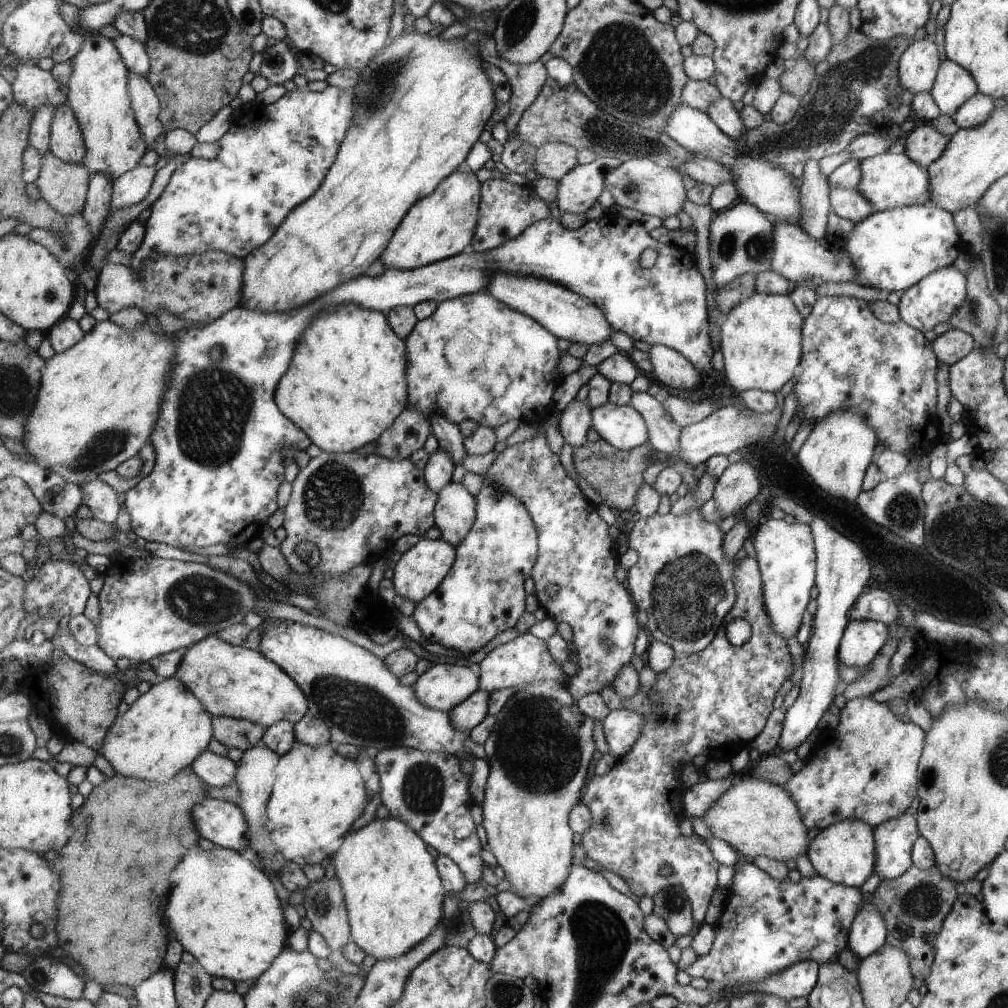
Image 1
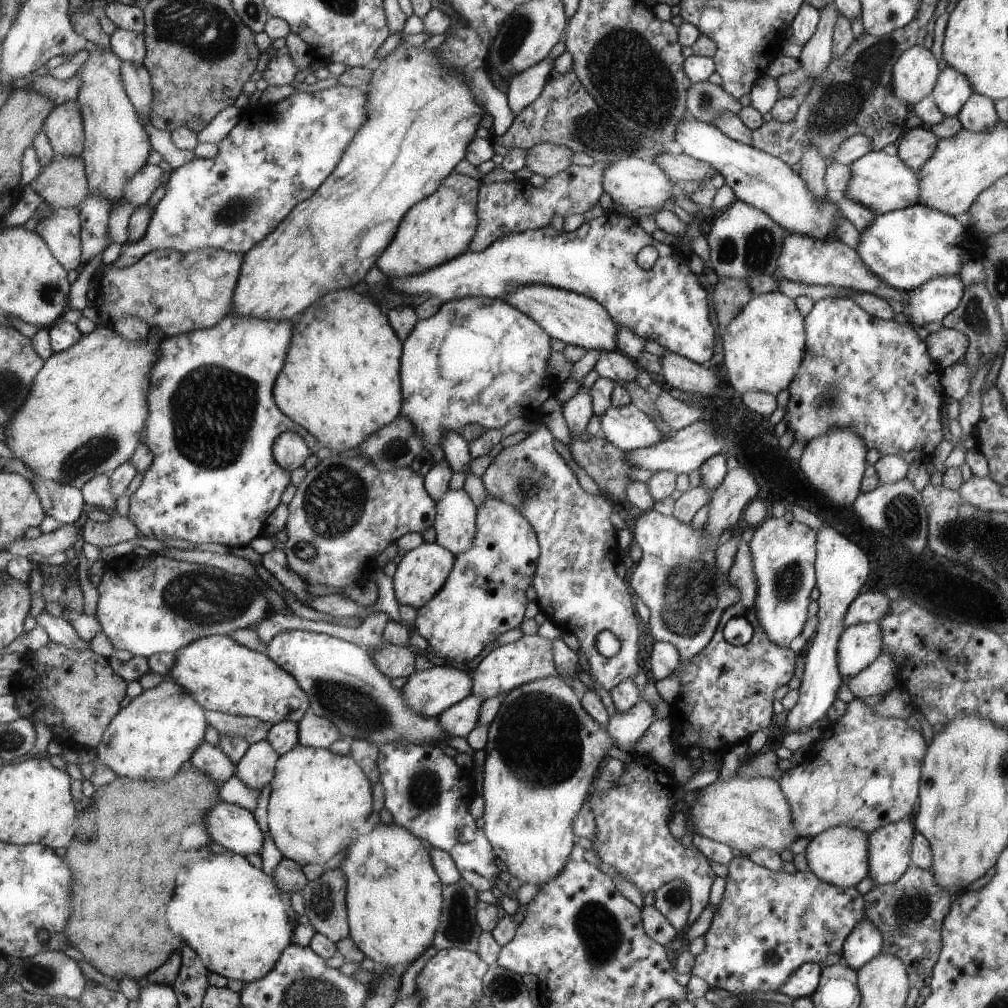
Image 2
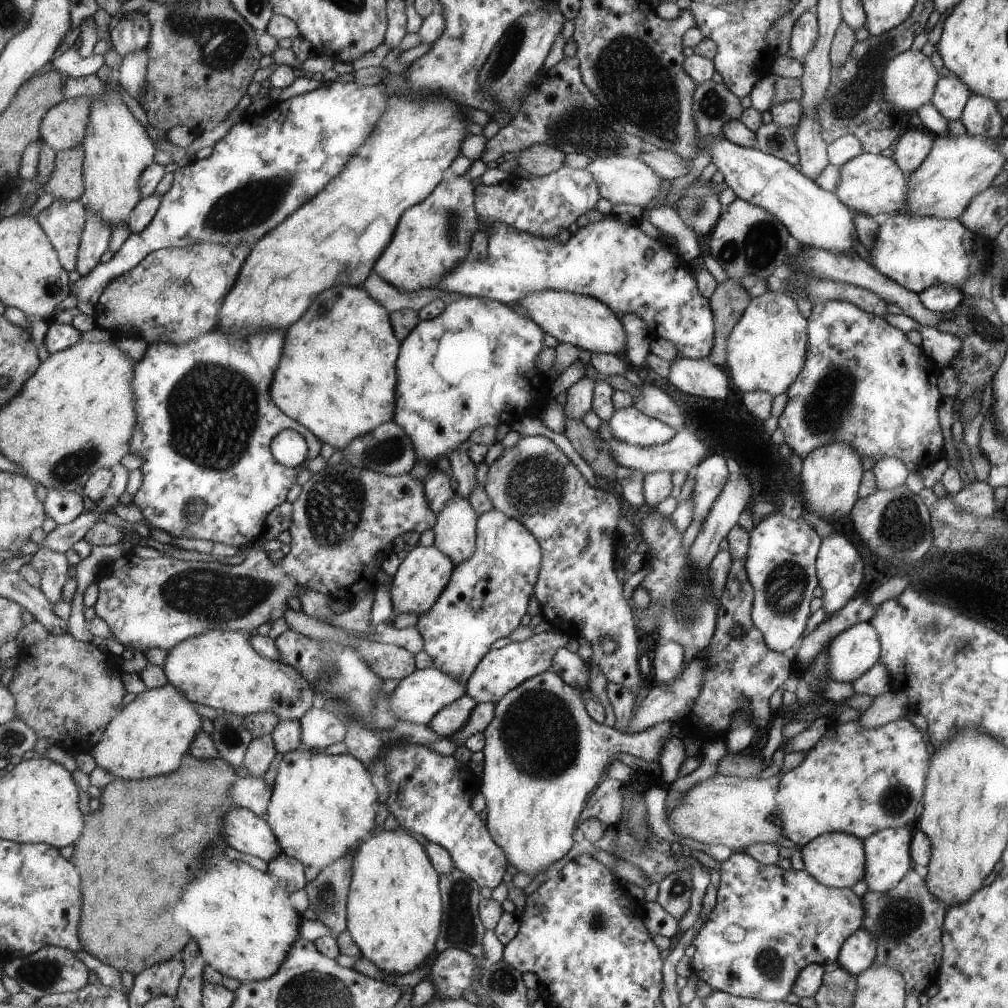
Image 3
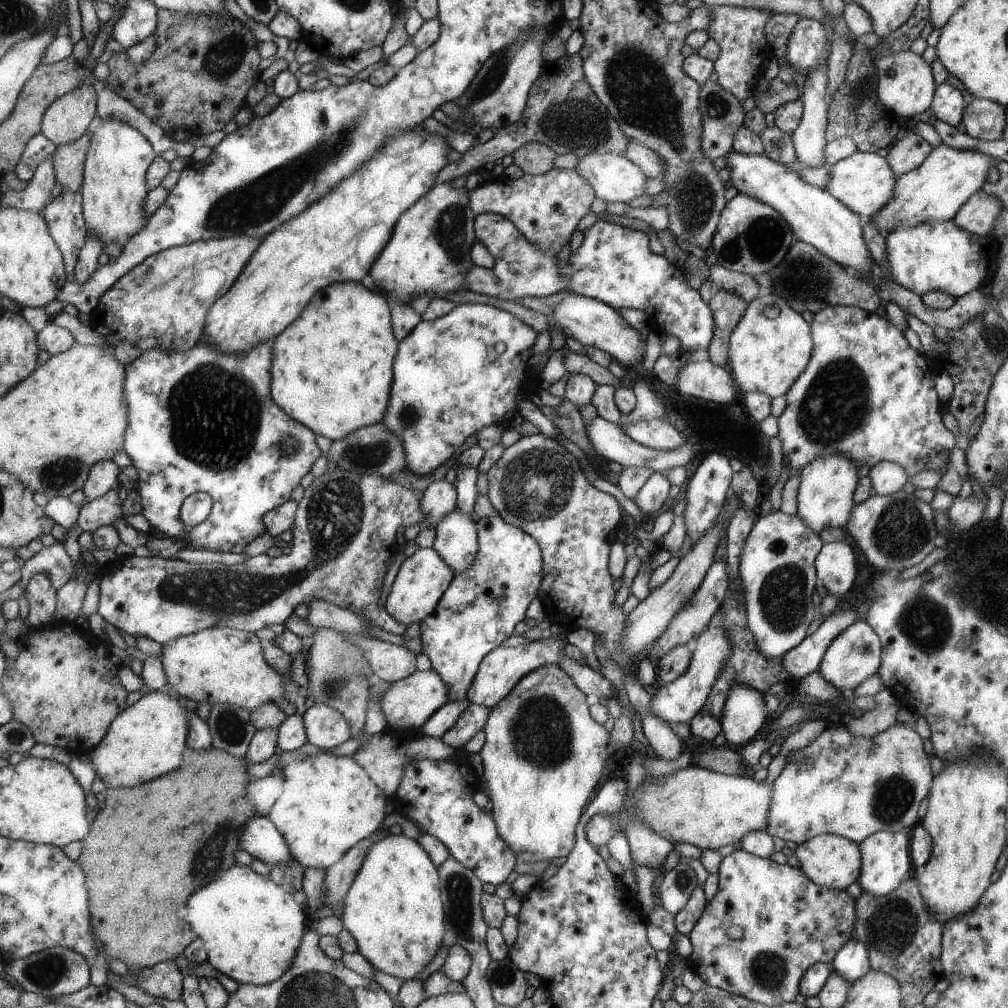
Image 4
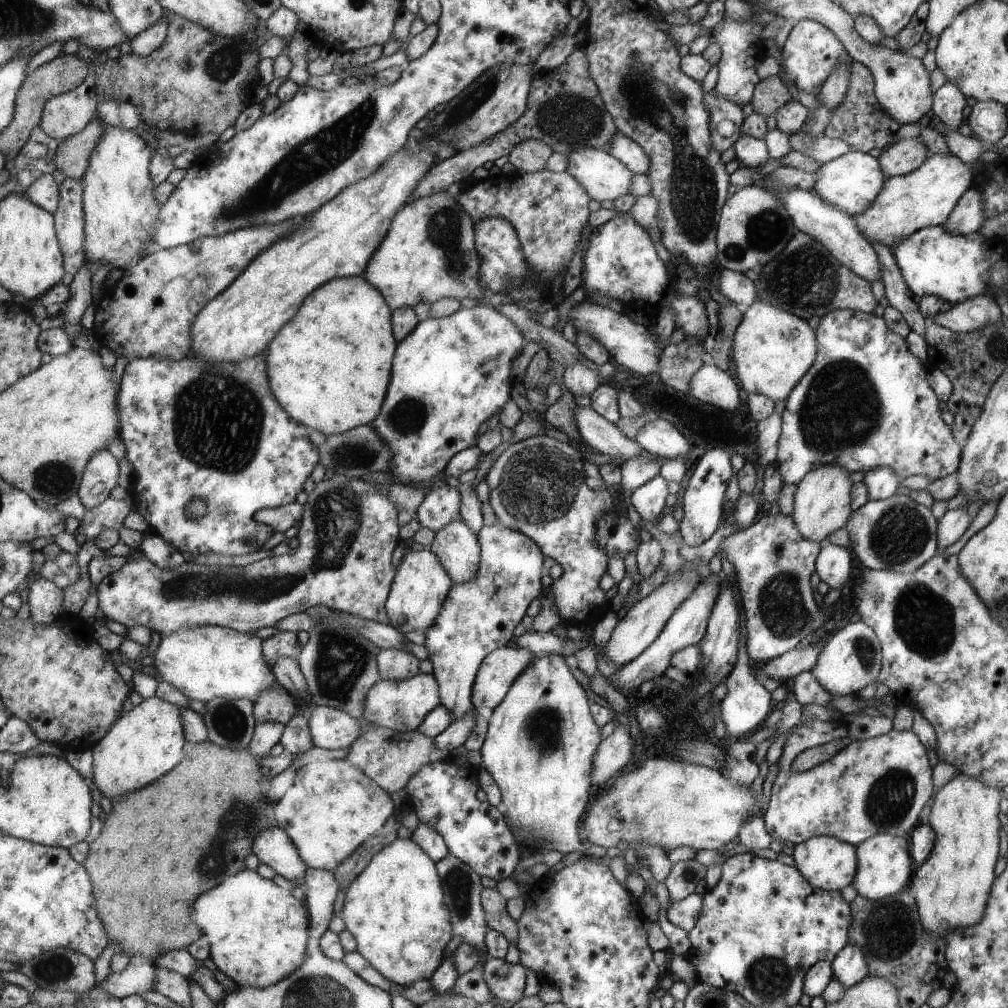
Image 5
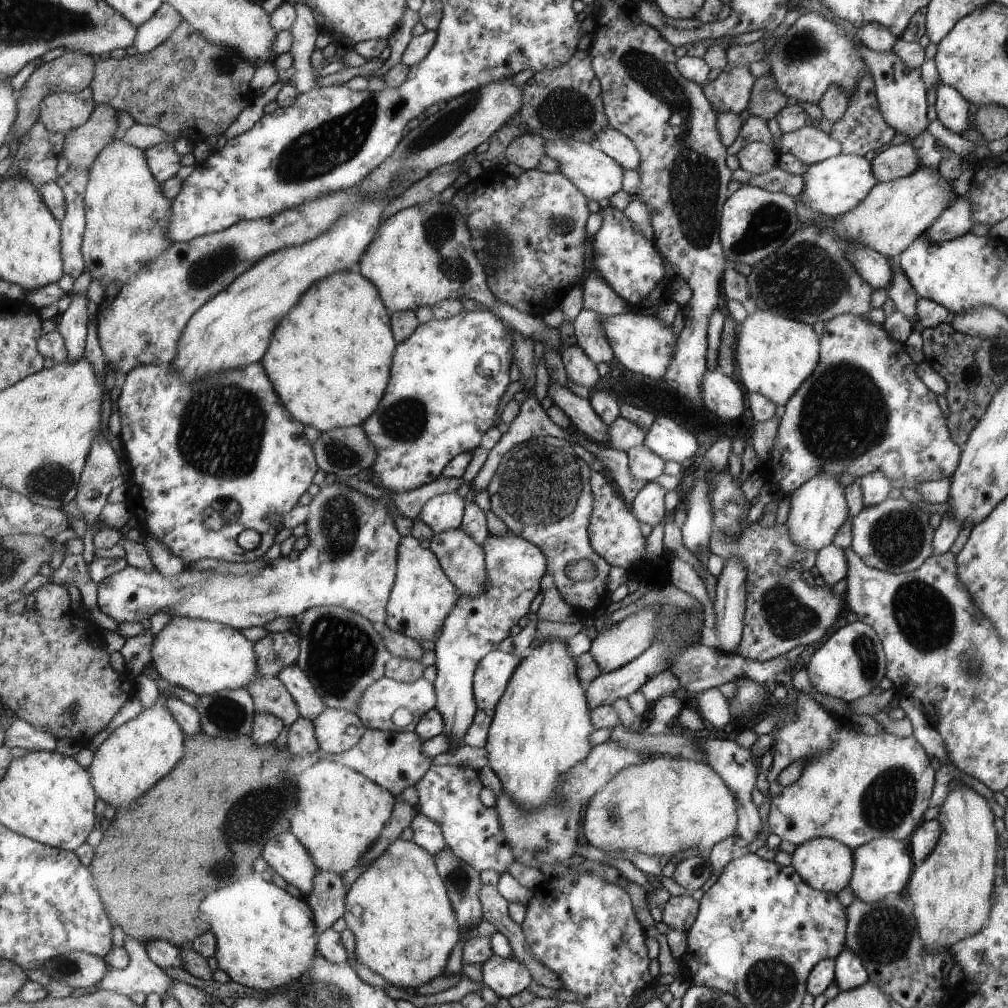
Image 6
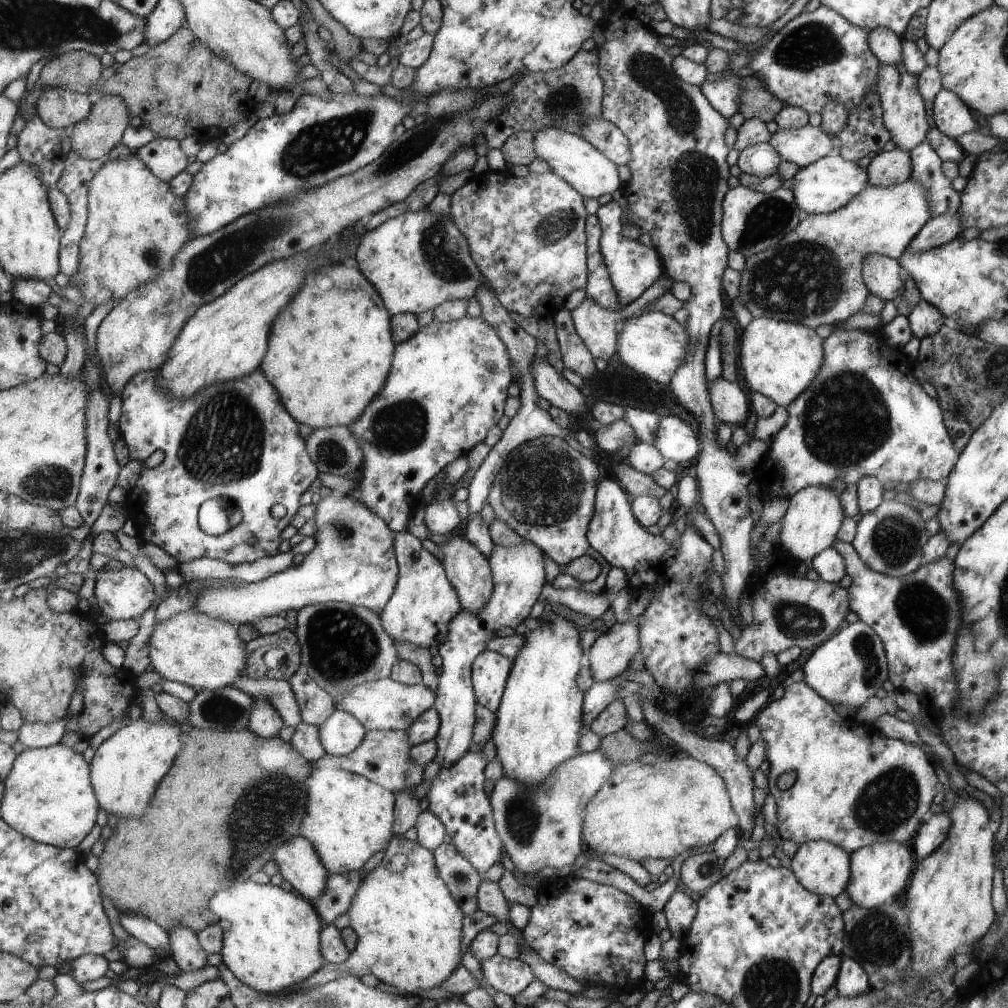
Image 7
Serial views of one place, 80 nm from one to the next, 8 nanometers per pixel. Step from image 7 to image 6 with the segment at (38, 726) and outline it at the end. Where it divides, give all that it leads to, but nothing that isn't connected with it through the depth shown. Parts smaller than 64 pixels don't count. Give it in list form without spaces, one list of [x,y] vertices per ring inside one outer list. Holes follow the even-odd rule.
[[[15,718],[5,731],[5,746],[25,748],[27,751],[55,751],[58,740],[53,733],[34,727],[31,723]]]

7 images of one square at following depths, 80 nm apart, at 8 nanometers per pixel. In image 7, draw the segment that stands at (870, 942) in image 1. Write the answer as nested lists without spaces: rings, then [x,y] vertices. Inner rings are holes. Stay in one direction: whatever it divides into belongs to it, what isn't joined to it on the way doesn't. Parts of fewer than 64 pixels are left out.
[[[840,955],[840,970],[834,983],[836,991],[844,997],[856,997],[867,993],[871,986],[867,973],[858,962]]]

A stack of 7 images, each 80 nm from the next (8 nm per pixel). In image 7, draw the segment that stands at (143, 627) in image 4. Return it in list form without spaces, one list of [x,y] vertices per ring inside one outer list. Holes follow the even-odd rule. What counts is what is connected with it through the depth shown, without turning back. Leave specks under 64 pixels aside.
[[[332,492],[328,497],[325,497],[325,499],[321,500],[321,502],[319,502],[319,504],[317,505],[316,508],[316,523],[317,523],[317,530],[316,533],[314,534],[313,538],[315,538],[315,548],[313,548],[313,550],[311,550],[311,552],[309,552],[308,554],[305,555],[305,558],[303,559],[303,562],[301,562],[300,564],[294,564],[293,566],[290,566],[287,570],[284,570],[283,572],[277,573],[275,576],[269,577],[268,579],[265,579],[264,581],[259,581],[256,583],[248,583],[245,581],[239,581],[237,584],[236,583],[232,583],[232,584],[228,584],[227,586],[220,586],[218,588],[214,588],[212,590],[209,590],[208,587],[203,587],[203,588],[207,588],[206,593],[203,595],[202,598],[200,598],[199,603],[197,606],[193,607],[193,609],[195,609],[196,611],[201,611],[204,612],[206,615],[209,616],[214,616],[217,618],[222,618],[223,620],[228,620],[231,621],[237,625],[239,624],[253,624],[253,622],[257,622],[260,618],[263,617],[272,617],[273,615],[277,615],[279,614],[279,612],[287,612],[287,610],[293,610],[295,609],[296,611],[301,610],[301,608],[305,608],[305,606],[309,606],[309,604],[315,604],[315,603],[328,603],[328,602],[333,602],[333,603],[349,603],[352,605],[357,605],[358,607],[365,607],[368,609],[373,609],[373,612],[376,612],[378,615],[380,615],[383,611],[384,608],[387,606],[387,603],[389,602],[389,600],[392,599],[393,593],[397,590],[397,585],[400,582],[400,562],[398,560],[398,556],[396,553],[396,544],[395,544],[395,531],[392,528],[389,528],[389,525],[387,524],[387,522],[385,522],[385,520],[383,520],[383,518],[381,518],[380,516],[377,516],[374,511],[372,511],[370,508],[367,508],[364,504],[358,503],[357,501],[354,501],[349,495],[343,495],[341,493],[338,492]],[[124,565],[119,570],[108,569],[97,574],[94,594],[100,612],[108,620],[139,620],[141,614],[155,604],[153,590],[155,590],[153,582],[143,572],[139,572],[134,566]]]

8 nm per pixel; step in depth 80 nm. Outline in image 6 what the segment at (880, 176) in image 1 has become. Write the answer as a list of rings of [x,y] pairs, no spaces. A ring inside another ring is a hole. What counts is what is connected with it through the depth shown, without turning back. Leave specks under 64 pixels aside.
[[[841,153],[808,165],[800,175],[803,179],[803,188],[795,198],[829,218],[851,211],[877,184],[871,162],[864,157]]]

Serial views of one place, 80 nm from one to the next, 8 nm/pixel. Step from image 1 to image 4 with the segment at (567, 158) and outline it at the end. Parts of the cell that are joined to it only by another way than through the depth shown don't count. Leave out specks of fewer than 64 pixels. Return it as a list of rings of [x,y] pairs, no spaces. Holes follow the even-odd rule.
[[[541,141],[524,144],[512,154],[513,163],[530,175],[542,175],[553,170],[557,155]]]

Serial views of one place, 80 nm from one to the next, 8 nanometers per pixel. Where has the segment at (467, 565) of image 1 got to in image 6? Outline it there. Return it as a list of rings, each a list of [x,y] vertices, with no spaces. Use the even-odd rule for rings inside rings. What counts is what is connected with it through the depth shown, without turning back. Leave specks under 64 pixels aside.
[[[491,533],[483,546],[488,568],[486,592],[473,599],[461,595],[447,615],[441,634],[435,642],[436,708],[445,717],[443,733],[449,735],[449,751],[463,746],[461,742],[480,709],[474,689],[477,665],[509,636],[509,630],[517,626],[521,618],[529,614],[531,602],[542,592],[542,580],[548,573],[548,558],[541,548],[513,533],[506,537],[497,537]]]

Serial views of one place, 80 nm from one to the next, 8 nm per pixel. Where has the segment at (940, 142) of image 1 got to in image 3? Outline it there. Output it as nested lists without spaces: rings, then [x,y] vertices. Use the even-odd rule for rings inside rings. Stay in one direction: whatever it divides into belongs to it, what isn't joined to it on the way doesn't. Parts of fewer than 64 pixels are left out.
[[[908,127],[893,143],[890,157],[903,173],[910,173],[929,154],[933,141],[927,130]]]

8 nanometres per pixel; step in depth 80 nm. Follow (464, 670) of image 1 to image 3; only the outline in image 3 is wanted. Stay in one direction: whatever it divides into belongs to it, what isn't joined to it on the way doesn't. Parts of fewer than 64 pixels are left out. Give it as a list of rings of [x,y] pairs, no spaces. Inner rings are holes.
[[[433,665],[426,669],[417,669],[412,675],[400,681],[391,693],[390,701],[393,712],[399,719],[427,726],[443,707],[461,698],[466,690],[467,686],[461,679],[453,678],[442,668]]]

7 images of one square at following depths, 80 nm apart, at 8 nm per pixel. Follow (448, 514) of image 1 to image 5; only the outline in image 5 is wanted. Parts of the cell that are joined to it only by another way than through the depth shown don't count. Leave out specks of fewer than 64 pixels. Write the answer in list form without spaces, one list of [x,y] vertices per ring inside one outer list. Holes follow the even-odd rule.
[[[454,520],[436,532],[431,549],[452,576],[454,584],[476,579],[480,571],[482,546],[478,534],[462,520]]]

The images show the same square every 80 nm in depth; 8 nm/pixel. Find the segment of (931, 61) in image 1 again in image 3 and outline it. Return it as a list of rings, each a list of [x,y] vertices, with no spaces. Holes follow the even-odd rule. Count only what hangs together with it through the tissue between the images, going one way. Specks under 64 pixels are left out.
[[[904,50],[886,62],[882,76],[882,97],[903,112],[915,113],[922,105],[930,102],[937,78],[939,76],[935,74],[928,56],[921,51]]]

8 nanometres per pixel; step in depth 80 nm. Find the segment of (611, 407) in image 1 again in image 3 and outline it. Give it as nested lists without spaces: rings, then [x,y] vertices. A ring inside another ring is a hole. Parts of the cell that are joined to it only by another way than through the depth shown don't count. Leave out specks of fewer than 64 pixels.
[[[633,406],[616,410],[606,423],[617,440],[630,445],[662,445],[676,435],[674,428],[637,412]]]

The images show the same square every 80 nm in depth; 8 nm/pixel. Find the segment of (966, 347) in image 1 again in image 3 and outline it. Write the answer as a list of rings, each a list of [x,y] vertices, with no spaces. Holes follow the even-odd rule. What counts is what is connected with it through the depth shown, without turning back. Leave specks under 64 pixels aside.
[[[919,325],[917,331],[922,336],[920,347],[941,369],[957,353],[961,344],[959,338],[949,333],[939,332],[935,327]]]

